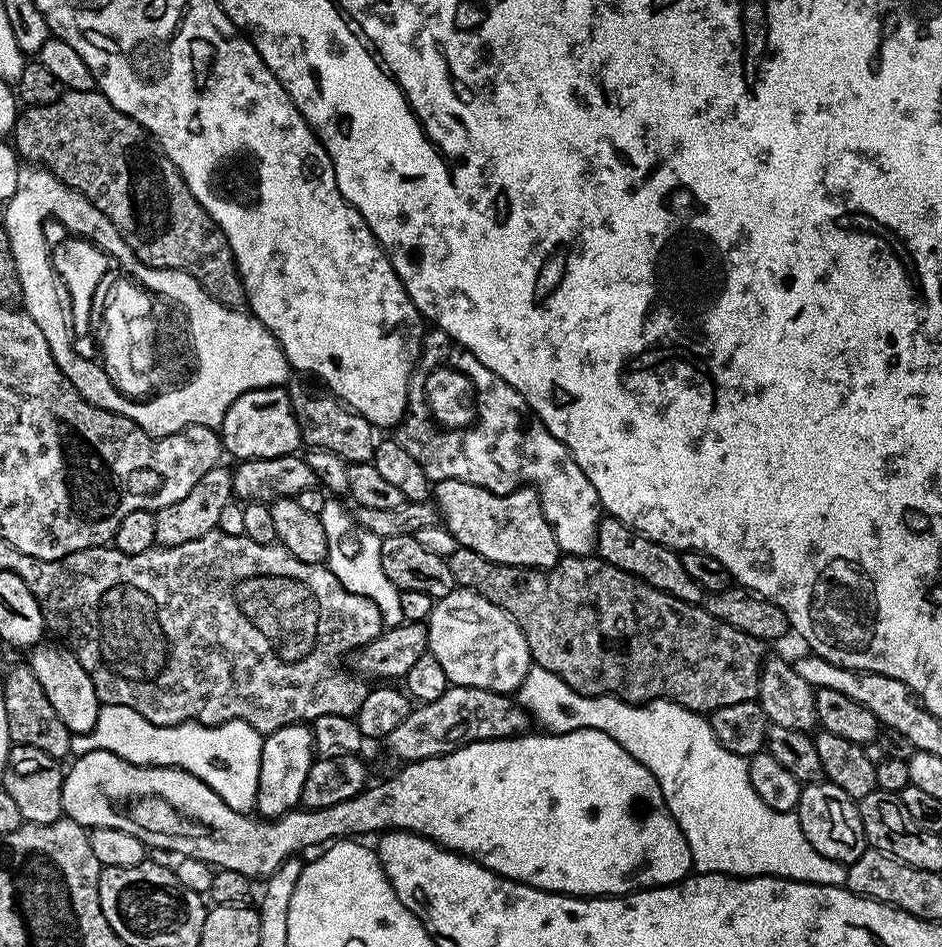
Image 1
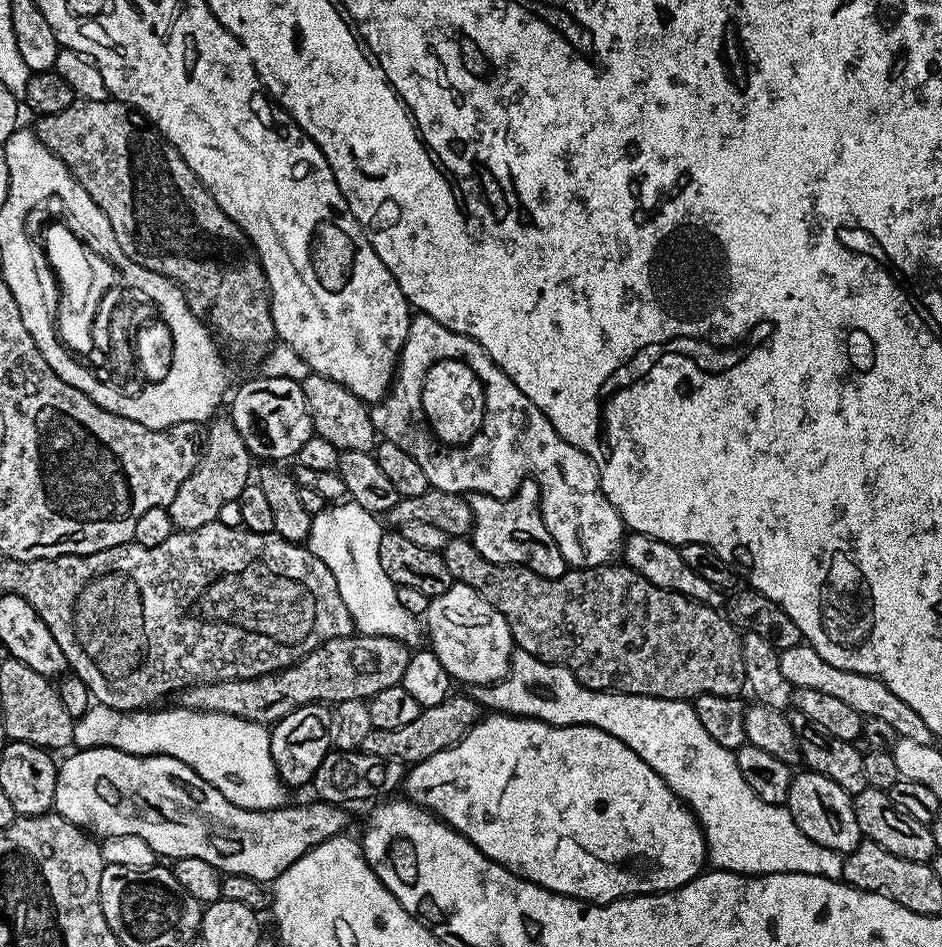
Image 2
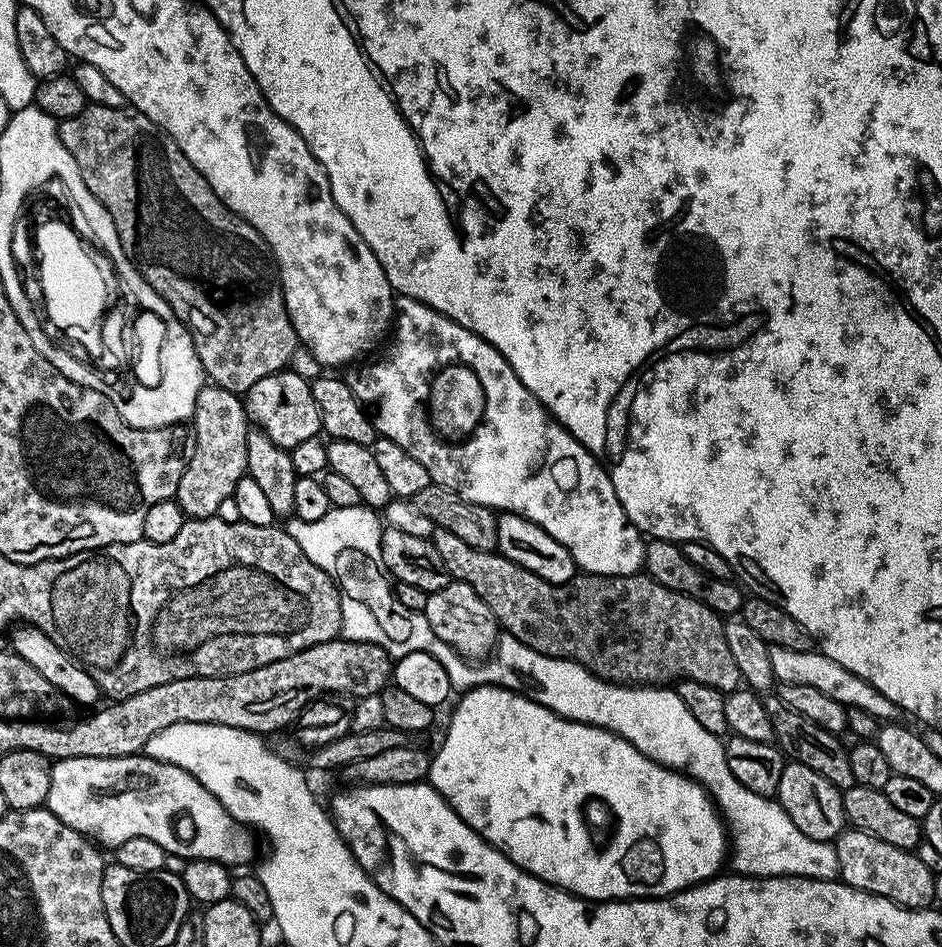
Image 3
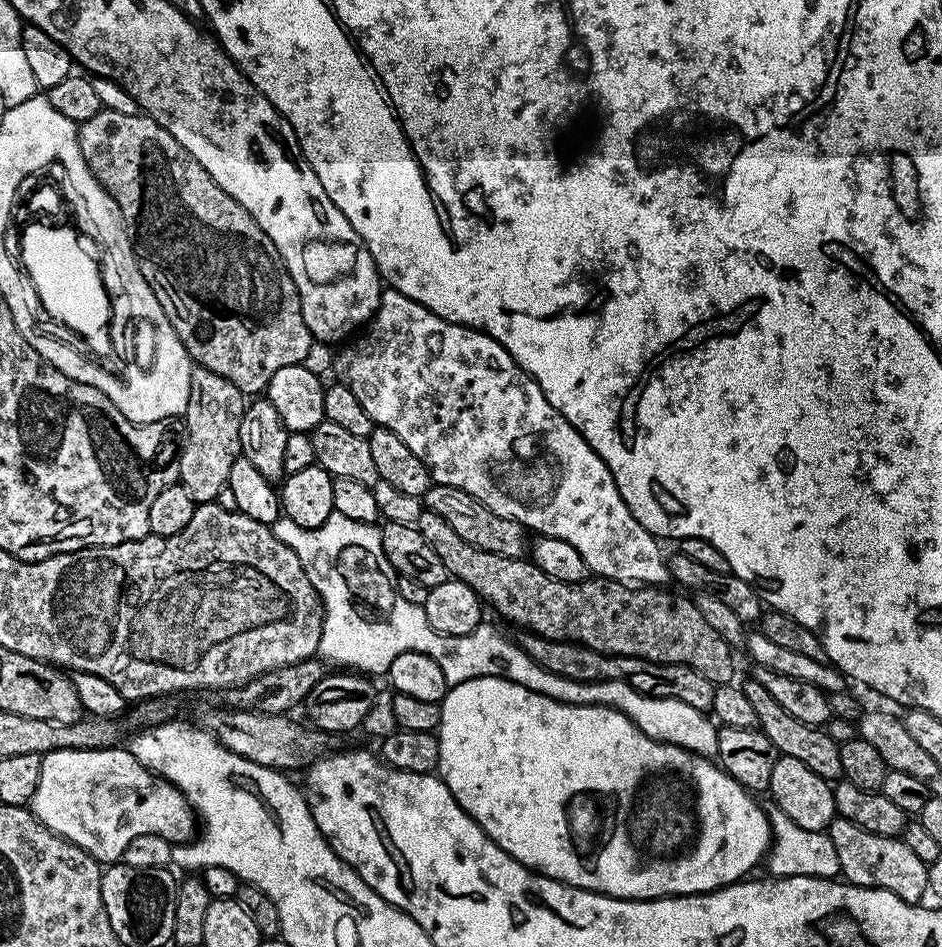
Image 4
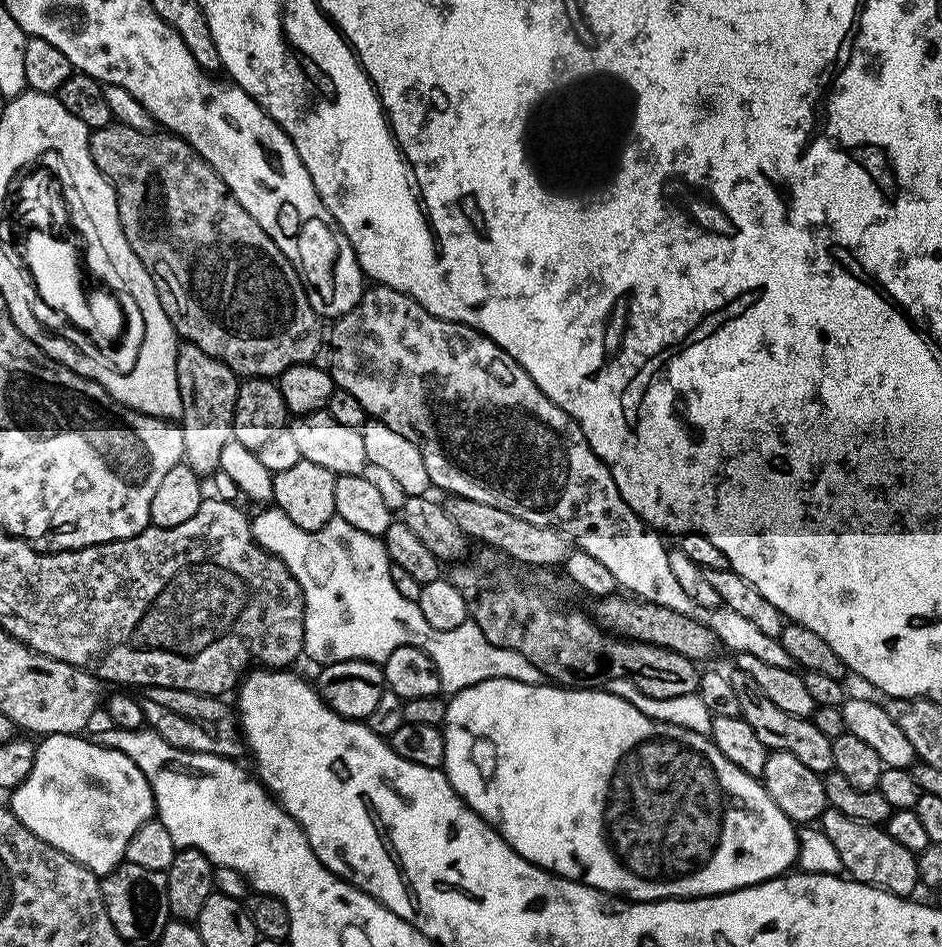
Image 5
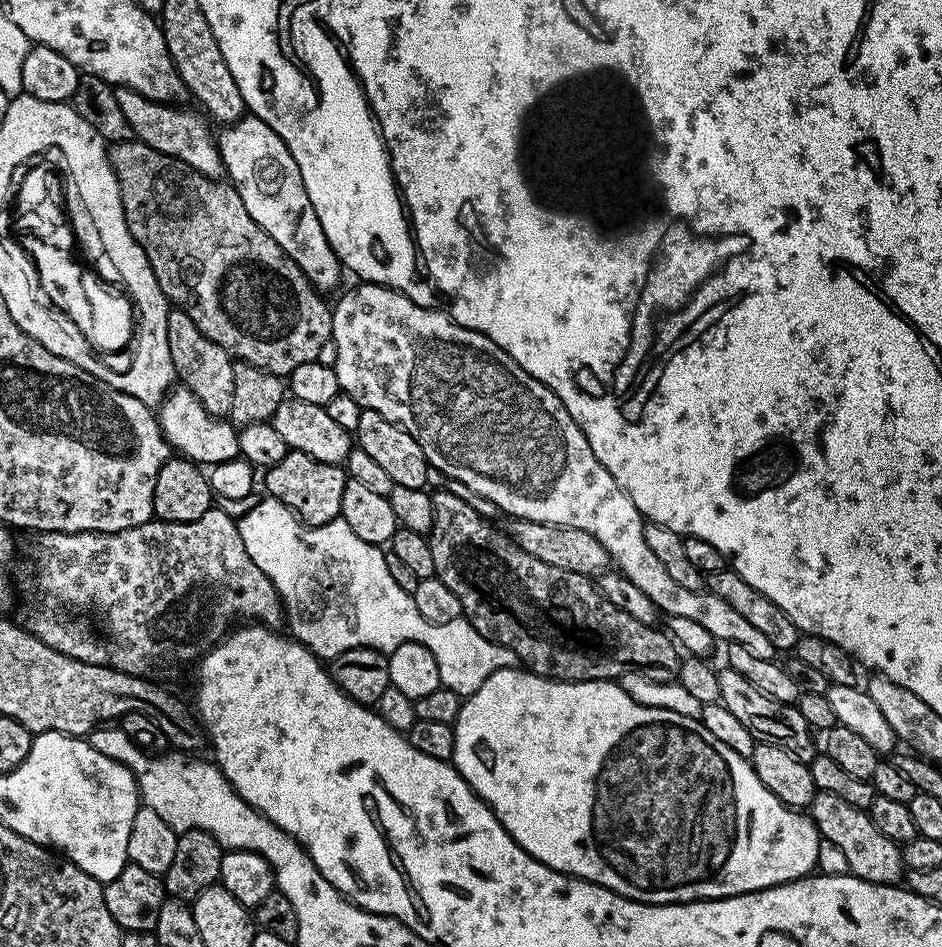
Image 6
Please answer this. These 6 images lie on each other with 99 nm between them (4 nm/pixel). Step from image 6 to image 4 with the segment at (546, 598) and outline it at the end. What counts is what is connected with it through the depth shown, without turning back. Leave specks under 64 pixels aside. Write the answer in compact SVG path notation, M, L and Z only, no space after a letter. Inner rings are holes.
M524 634L521 637L518 640L520 647L526 654L530 654L530 658L534 658L534 662L538 662L538 666L562 674L566 678L574 678L578 682L624 680L644 696L674 698L678 702L686 702L686 706L694 706L694 710L705 714L711 713L714 706L717 685L712 684L710 678L706 678L706 674L698 674L698 670L690 666L659 664L637 656L607 656L567 640L547 640L531 634Z

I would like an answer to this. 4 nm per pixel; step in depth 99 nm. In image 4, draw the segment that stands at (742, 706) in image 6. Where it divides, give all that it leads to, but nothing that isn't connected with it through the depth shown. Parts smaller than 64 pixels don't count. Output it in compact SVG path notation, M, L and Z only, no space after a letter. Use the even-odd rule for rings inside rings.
M748 678L748 681L743 681L742 687L750 706L754 709L760 731L766 734L766 738L770 738L770 742L774 742L779 755L798 758L798 762L810 766L814 774L829 782L839 781L843 777L841 744L834 742L834 738L830 738L830 734L824 728L806 726L806 722L798 722L798 718L786 714L786 710L778 706L778 701L767 692L762 682Z

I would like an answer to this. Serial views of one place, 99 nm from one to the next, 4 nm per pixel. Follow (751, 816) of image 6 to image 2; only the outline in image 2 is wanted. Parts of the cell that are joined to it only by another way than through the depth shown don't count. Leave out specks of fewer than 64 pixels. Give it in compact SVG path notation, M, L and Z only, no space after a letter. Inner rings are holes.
M488 714L479 720L453 748L426 758L421 764L413 764L407 769L402 792L407 799L424 808L433 816L450 825L458 834L474 845L486 858L498 862L514 875L523 880L534 882L559 896L573 896L575 900L587 900L598 904L609 904L612 900L622 900L626 896L639 896L653 892L670 892L681 888L686 882L699 876L706 868L706 849L704 831L693 816L688 805L683 804L666 786L666 782L630 746L618 738L606 734L600 728L588 724L547 724L541 720L530 720L526 716L509 716L507 714Z

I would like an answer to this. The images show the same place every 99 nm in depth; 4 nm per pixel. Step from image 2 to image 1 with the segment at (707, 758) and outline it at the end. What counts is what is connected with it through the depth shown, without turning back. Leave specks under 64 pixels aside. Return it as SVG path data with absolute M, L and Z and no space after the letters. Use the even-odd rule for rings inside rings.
M535 666L528 669L526 678L520 684L518 689L518 703L521 708L525 708L525 710L528 711L529 717L534 718L535 723L537 720L537 722L544 727L541 729L547 730L549 733L559 734L561 732L573 732L579 728L602 730L606 734L610 734L610 738L614 738L614 742L621 744L634 759L638 762L642 762L642 766L646 766L646 770L650 770L650 774L654 774L654 778L660 787L664 804L670 810L670 814L678 822L678 826L690 846L692 866L697 873L720 872L723 876L739 876L741 878L745 876L781 876L784 880L797 880L803 884L834 886L835 888L847 885L847 867L838 863L836 860L831 860L822 854L818 854L818 850L814 850L814 846L810 846L810 838L806 838L806 834L802 834L802 826L798 822L795 812L770 810L770 806L766 806L766 802L762 802L762 798L758 798L758 794L754 794L754 786L750 786L747 759L738 754L730 754L730 750L726 750L726 746L722 746L718 742L718 738L714 738L714 730L712 729L711 723L709 723L701 713L692 712L689 708L683 708L669 700L654 700L646 704L627 704L625 700L619 700L617 696L583 696L574 691L570 686L566 686L566 682L562 682L562 678L558 674L550 674L550 670Z

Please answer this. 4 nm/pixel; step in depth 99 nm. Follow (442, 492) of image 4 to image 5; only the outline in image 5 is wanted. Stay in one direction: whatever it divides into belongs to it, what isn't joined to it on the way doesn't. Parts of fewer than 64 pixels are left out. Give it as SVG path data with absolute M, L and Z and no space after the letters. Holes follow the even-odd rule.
M449 495L443 501L446 514L454 521L454 526L462 530L469 541L477 545L492 548L500 552L509 560L523 564L533 570L545 570L563 565L564 559L570 551L569 537L565 536L559 528L538 526L534 522L526 522L526 518L518 518L514 514L506 514L506 510L498 510L498 506L486 506L486 502L474 502L474 498L462 498Z

